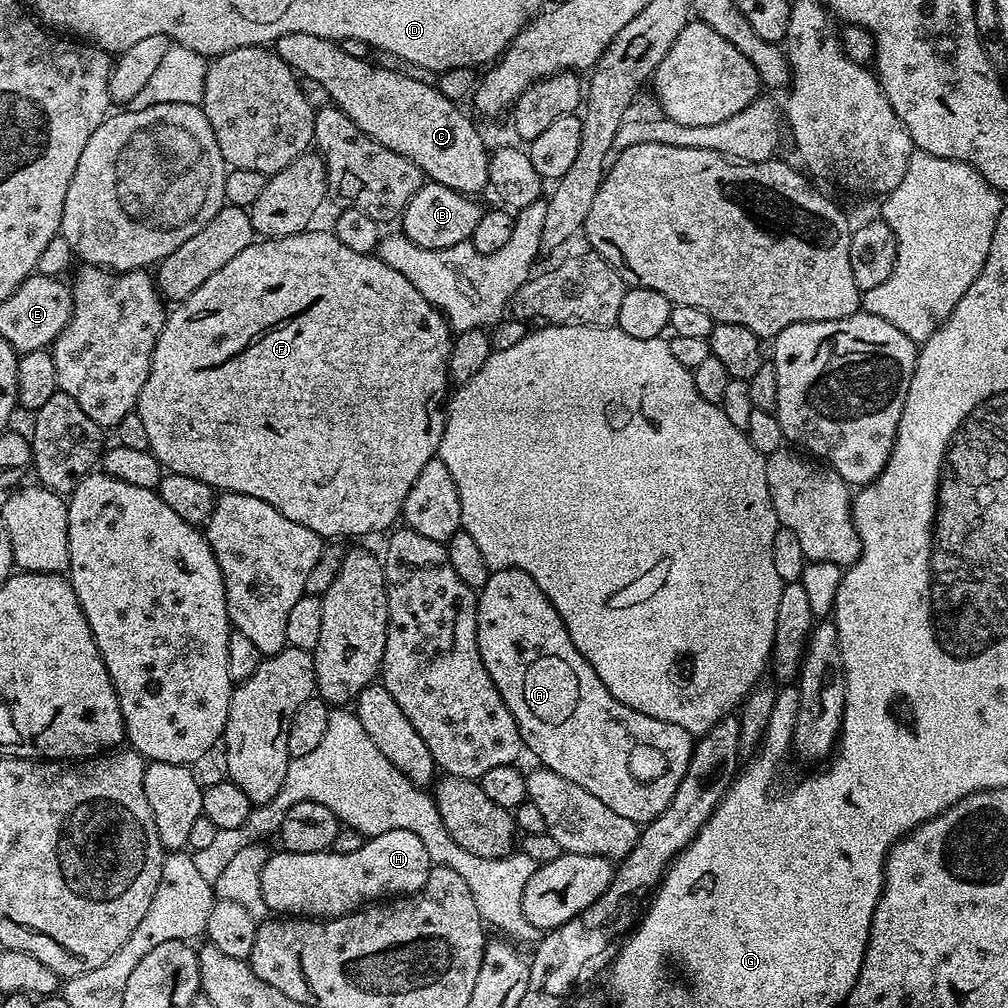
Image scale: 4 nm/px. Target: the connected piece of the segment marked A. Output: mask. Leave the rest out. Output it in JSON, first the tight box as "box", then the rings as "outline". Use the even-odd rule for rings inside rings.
{"box":[476,566,694,826],"outline":[[[509,566],[497,572],[489,571],[486,586],[479,589],[476,601],[476,633],[478,634],[478,654],[482,654],[482,662],[490,674],[494,686],[498,686],[498,694],[502,694],[502,702],[506,702],[510,714],[514,714],[514,722],[518,722],[523,747],[527,751],[529,748],[540,759],[537,761],[543,767],[554,770],[554,774],[562,774],[562,778],[570,778],[570,782],[582,786],[582,790],[587,790],[589,794],[594,794],[594,798],[606,802],[606,806],[610,806],[610,810],[622,814],[622,818],[630,818],[630,822],[634,822],[638,826],[650,823],[654,818],[658,818],[658,814],[662,814],[662,810],[666,810],[666,806],[670,806],[670,798],[674,798],[674,790],[678,790],[678,782],[682,782],[682,778],[686,774],[694,737],[686,730],[682,730],[682,726],[674,726],[670,722],[650,718],[646,714],[618,702],[614,698],[614,694],[610,694],[610,690],[606,690],[606,686],[602,686],[602,678],[598,678],[598,674],[594,674],[590,662],[586,662],[586,658],[582,658],[582,654],[574,646],[574,642],[570,642],[570,634],[566,630],[558,610],[554,610],[550,598],[546,598],[546,594],[542,594],[542,590],[538,590],[538,582],[534,582],[534,578],[530,578],[530,574],[523,572],[519,566]]]}

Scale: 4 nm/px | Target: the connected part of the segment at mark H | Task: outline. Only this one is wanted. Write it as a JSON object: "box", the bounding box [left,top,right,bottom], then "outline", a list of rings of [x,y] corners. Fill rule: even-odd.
{"box":[262,830,433,918],"outline":[[[386,830],[386,834],[365,839],[364,845],[350,854],[338,854],[331,850],[314,854],[273,851],[262,870],[262,898],[266,902],[268,912],[272,914],[287,914],[292,918],[344,916],[347,912],[357,911],[385,898],[411,896],[412,893],[422,890],[433,867],[430,854],[426,854],[426,846],[422,846],[418,834],[410,830]]]}

